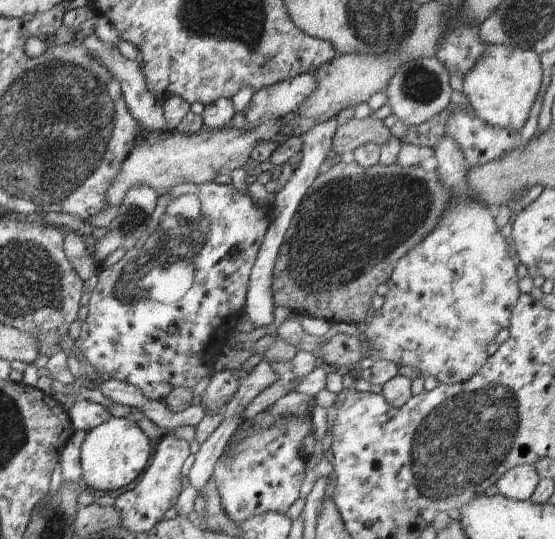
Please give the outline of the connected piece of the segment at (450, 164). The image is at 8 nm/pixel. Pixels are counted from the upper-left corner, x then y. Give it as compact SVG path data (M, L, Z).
M442 138L435 147L435 158L437 161L437 167L435 169L436 175L440 180L440 183L451 190L451 198L449 204L441 215L441 218L437 221L435 228L422 240L418 242L418 245L411 247L394 266L390 281L388 284L388 293L384 296L383 306L374 309L373 321L362 327L365 334L365 346L372 347L371 351L365 351L365 353L374 361L380 359L386 359L388 361L394 361L399 367L406 366L414 368L419 373L420 377L425 378L428 375L436 377L440 384L452 384L454 381L465 382L471 377L474 377L481 371L481 367L486 363L488 359L488 345L495 343L496 335L502 331L502 329L508 329L513 312L514 306L521 296L521 291L518 289L518 275L516 274L516 259L509 253L509 246L506 244L505 237L500 234L501 228L495 222L495 211L491 210L486 204L483 204L480 200L477 200L467 182L467 161L463 151L458 147L451 138Z

